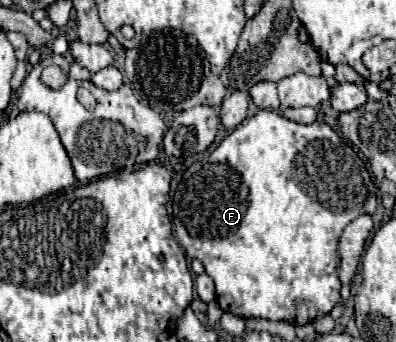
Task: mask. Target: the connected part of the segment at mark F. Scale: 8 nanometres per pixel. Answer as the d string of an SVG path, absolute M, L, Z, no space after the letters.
M258 111L254 117L240 123L204 161L198 161L186 169L182 175L182 181L178 183L174 197L172 197L172 223L174 223L174 235L188 257L196 257L206 267L206 273L212 277L216 285L216 301L222 311L240 315L240 317L264 317L272 321L286 321L292 325L306 325L314 321L316 317L322 317L332 311L332 307L340 301L340 279L336 273L336 253L338 239L344 231L344 227L360 217L360 215L372 215L376 211L376 187L368 175L368 169L364 167L362 159L354 153L354 149L336 135L334 129L330 129L324 121L316 121L312 125L300 125L286 117L282 117L276 111Z

